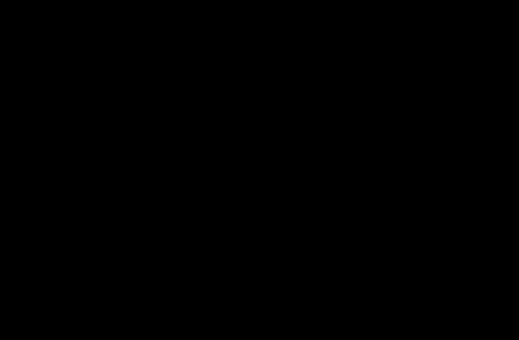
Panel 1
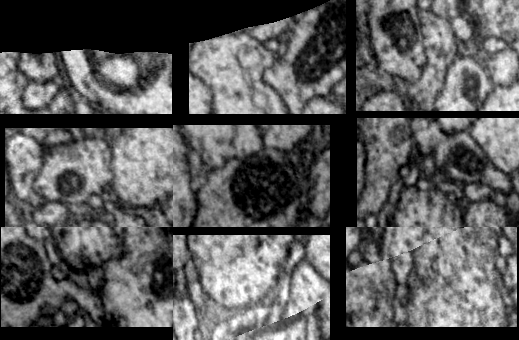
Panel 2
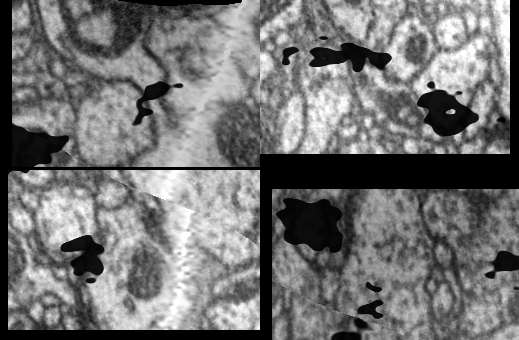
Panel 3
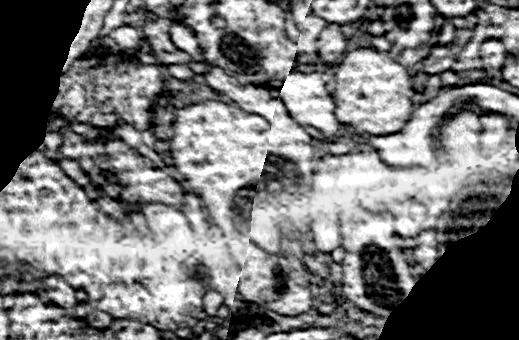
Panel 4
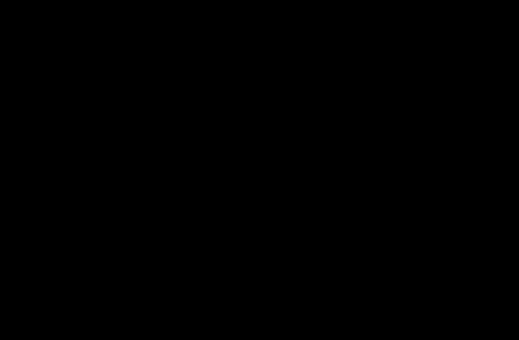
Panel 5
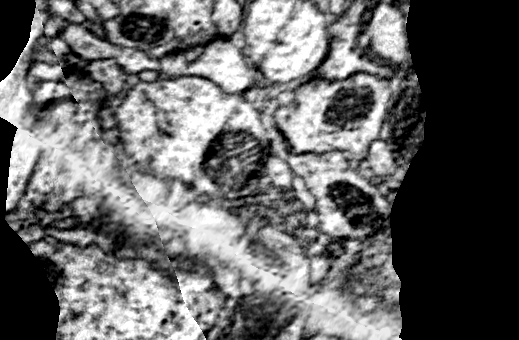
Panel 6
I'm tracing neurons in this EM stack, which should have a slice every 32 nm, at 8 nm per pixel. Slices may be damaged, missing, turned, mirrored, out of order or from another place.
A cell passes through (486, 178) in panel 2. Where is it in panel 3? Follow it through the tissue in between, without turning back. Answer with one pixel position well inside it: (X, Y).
(393, 103)

